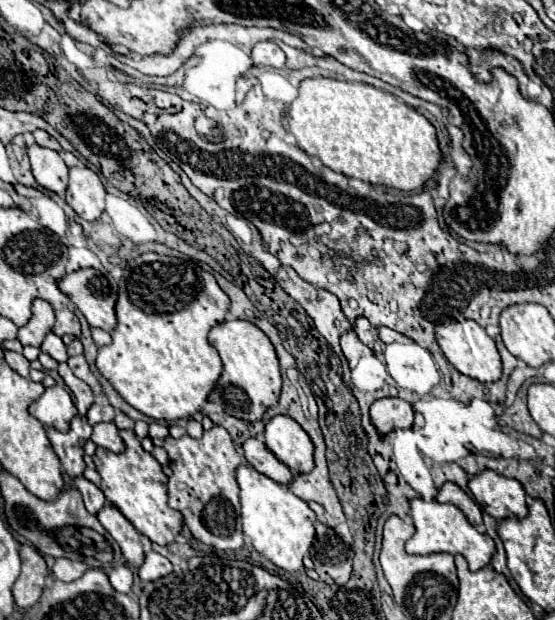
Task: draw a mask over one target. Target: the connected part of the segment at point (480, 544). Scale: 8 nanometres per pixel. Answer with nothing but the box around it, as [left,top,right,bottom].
[406,498,496,570]

